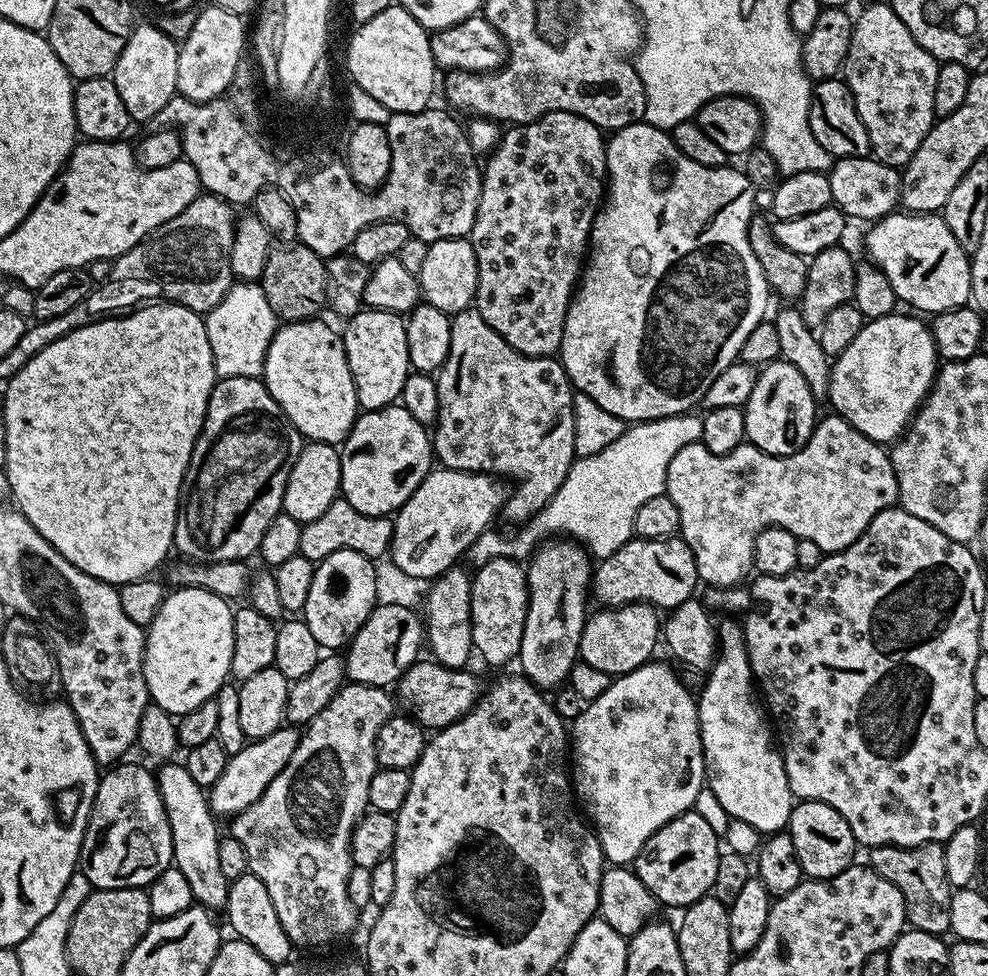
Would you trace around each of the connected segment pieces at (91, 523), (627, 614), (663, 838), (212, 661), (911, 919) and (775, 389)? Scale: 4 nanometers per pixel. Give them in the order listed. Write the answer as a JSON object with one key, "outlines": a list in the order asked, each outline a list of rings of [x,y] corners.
{"outlines":[[[[152,302],[137,307],[127,314],[115,318],[101,318],[93,324],[84,325],[62,338],[50,342],[46,350],[34,354],[18,374],[7,381],[2,405],[5,408],[6,460],[2,467],[8,473],[8,491],[15,507],[78,570],[90,574],[107,584],[122,585],[126,582],[143,580],[174,548],[176,539],[176,512],[180,509],[180,487],[192,457],[198,434],[204,425],[204,415],[210,402],[210,394],[217,382],[215,364],[212,361],[210,341],[207,338],[205,317],[180,304]]],[[[623,604],[620,608],[604,606],[599,610],[589,615],[580,630],[579,659],[583,663],[615,678],[653,659],[652,651],[662,640],[662,616],[657,609],[650,604]]],[[[689,810],[666,822],[644,843],[636,855],[634,871],[657,902],[683,910],[711,893],[721,851],[718,835],[702,814]]],[[[177,587],[172,591],[165,595],[154,622],[146,629],[144,673],[151,703],[179,718],[213,699],[229,679],[234,654],[234,608],[205,588]]],[[[943,843],[919,844],[913,848],[899,848],[896,844],[883,844],[867,853],[867,863],[882,874],[886,882],[894,882],[902,890],[902,898],[908,915],[907,923],[917,932],[929,932],[935,936],[950,929],[950,901],[952,883],[946,878],[946,858]]],[[[783,358],[759,369],[754,390],[742,407],[747,443],[771,456],[789,456],[797,452],[810,438],[812,429],[818,423],[818,403],[812,397],[810,386],[795,366]]]]}

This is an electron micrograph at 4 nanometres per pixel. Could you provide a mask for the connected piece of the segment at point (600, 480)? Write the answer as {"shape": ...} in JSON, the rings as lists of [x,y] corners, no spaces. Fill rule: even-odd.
{"shape":[[[692,412],[633,423],[616,442],[600,453],[573,460],[554,498],[550,498],[543,510],[519,525],[513,536],[503,536],[495,530],[478,534],[476,541],[468,547],[466,560],[472,563],[473,569],[499,556],[524,562],[539,545],[553,538],[567,538],[583,546],[596,558],[614,554],[626,541],[633,539],[636,515],[641,506],[650,498],[665,495],[670,458],[674,458],[682,446],[690,446],[701,438],[702,419]]]}

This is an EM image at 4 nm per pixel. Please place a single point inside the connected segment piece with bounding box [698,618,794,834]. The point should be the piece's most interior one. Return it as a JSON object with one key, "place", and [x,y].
{"place":[744,767]}

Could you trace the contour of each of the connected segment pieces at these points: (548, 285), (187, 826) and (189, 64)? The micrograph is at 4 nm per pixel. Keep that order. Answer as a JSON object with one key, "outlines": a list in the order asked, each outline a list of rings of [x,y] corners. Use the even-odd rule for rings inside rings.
{"outlines":[[[[547,112],[546,115],[538,117],[536,120],[531,120],[528,124],[517,124],[509,127],[509,132],[506,131],[499,137],[499,140],[492,148],[490,155],[487,157],[486,163],[482,168],[482,179],[480,181],[480,197],[478,198],[478,214],[474,218],[474,226],[470,233],[472,241],[472,249],[474,250],[474,258],[478,262],[478,282],[476,283],[476,298],[474,307],[478,310],[478,314],[482,314],[482,318],[486,318],[486,326],[490,326],[494,330],[498,330],[498,334],[502,334],[502,338],[506,338],[506,342],[510,342],[510,346],[514,346],[516,352],[521,352],[524,356],[551,356],[555,357],[560,350],[562,342],[562,334],[564,333],[564,323],[566,322],[566,314],[568,313],[568,304],[572,301],[574,289],[577,287],[578,281],[582,275],[582,265],[586,260],[586,249],[590,244],[592,234],[592,223],[596,220],[596,213],[602,207],[602,201],[606,196],[606,173],[608,170],[608,154],[606,151],[606,136],[598,125],[590,122],[584,116],[579,116],[573,112]]],[[[164,762],[159,765],[160,772],[155,773],[156,784],[160,787],[160,797],[166,810],[166,818],[172,827],[172,858],[174,867],[186,874],[190,882],[192,899],[197,905],[209,910],[223,909],[228,903],[228,885],[230,881],[218,863],[218,842],[221,833],[216,832],[217,817],[205,789],[190,778],[183,763]]],[[[215,6],[205,7],[203,14],[194,22],[194,30],[190,30],[190,38],[186,38],[179,45],[178,54],[178,82],[176,90],[179,95],[188,100],[214,100],[223,97],[230,86],[231,78],[238,62],[246,52],[246,24],[239,16],[229,14],[226,10]]]]}

